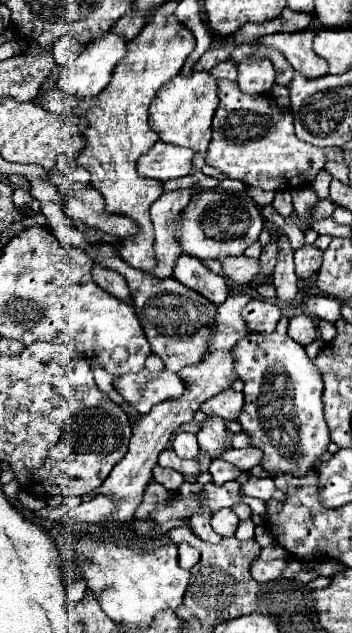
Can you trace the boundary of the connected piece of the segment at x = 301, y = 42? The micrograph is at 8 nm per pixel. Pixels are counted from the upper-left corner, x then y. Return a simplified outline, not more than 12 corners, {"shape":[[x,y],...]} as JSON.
{"shape":[[315,32],[271,34],[257,44],[277,48],[305,78],[329,74],[313,50]]}

